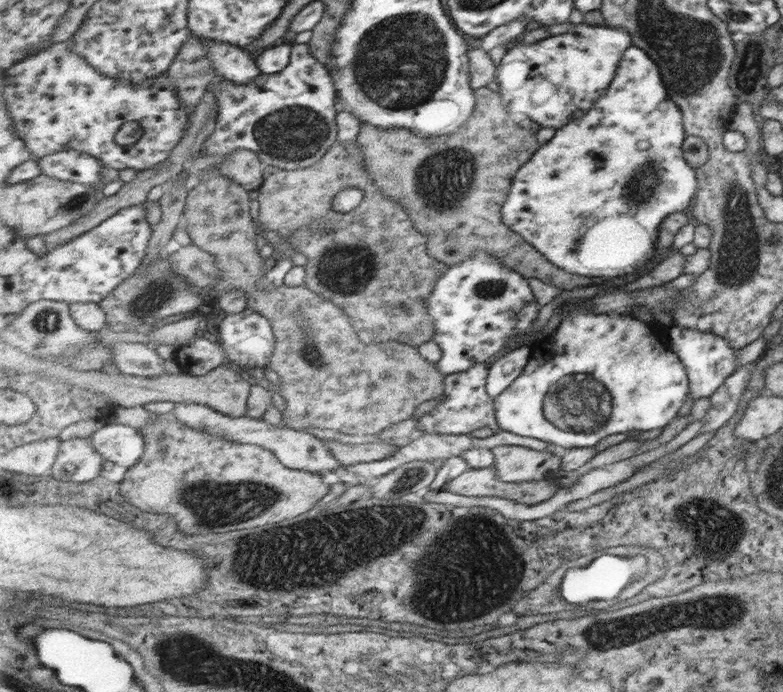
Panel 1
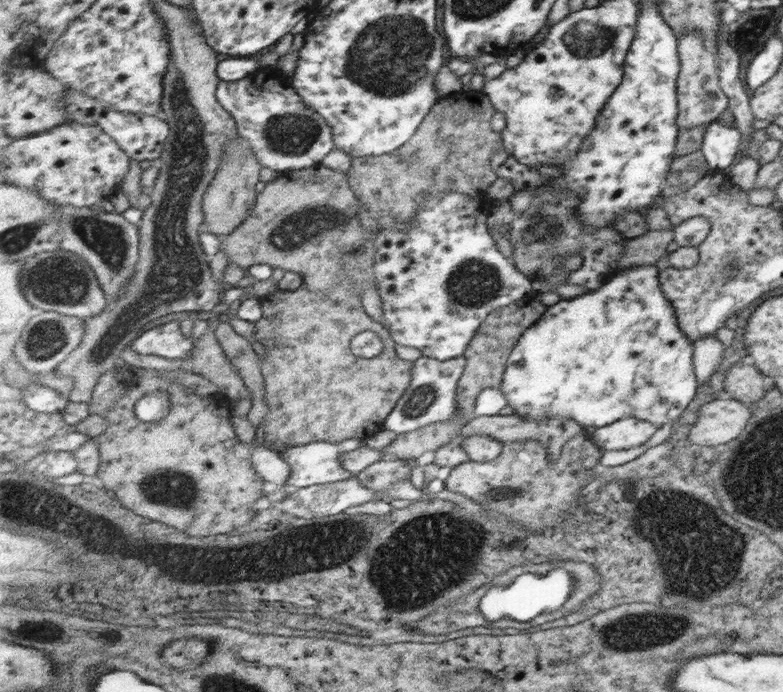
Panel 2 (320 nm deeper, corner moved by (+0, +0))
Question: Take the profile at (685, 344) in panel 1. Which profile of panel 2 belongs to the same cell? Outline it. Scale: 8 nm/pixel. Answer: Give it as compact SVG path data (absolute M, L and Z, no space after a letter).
M625 418L602 426L590 437L603 450L627 450L643 446L655 434L655 424L638 418Z

